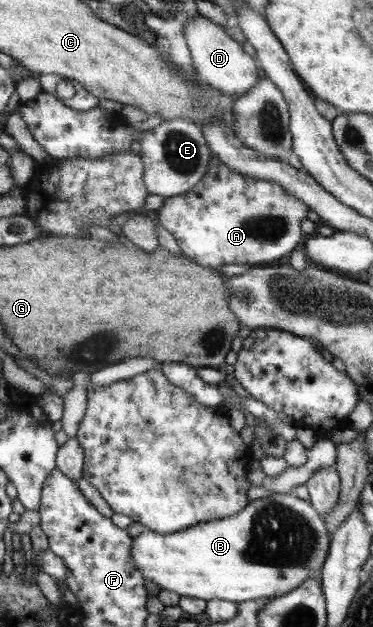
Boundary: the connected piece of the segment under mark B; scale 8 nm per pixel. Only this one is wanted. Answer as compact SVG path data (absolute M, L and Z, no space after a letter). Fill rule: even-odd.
M272 492L272 494L268 494L266 497L252 500L246 508L242 509L234 517L224 517L224 519L194 525L193 528L184 529L178 533L158 534L146 530L141 535L138 535L138 537L134 537L133 548L130 549L130 552L132 552L132 560L134 560L137 568L141 570L142 576L146 579L151 579L162 590L176 592L179 596L197 597L204 601L224 600L238 604L242 603L242 601L260 599L260 597L275 597L290 593L293 589L298 588L298 585L313 578L314 571L321 570L322 565L325 564L325 560L328 559L330 544L332 543L332 538L329 536L330 531L328 530L328 526L310 502L294 496L293 493L281 494Z

